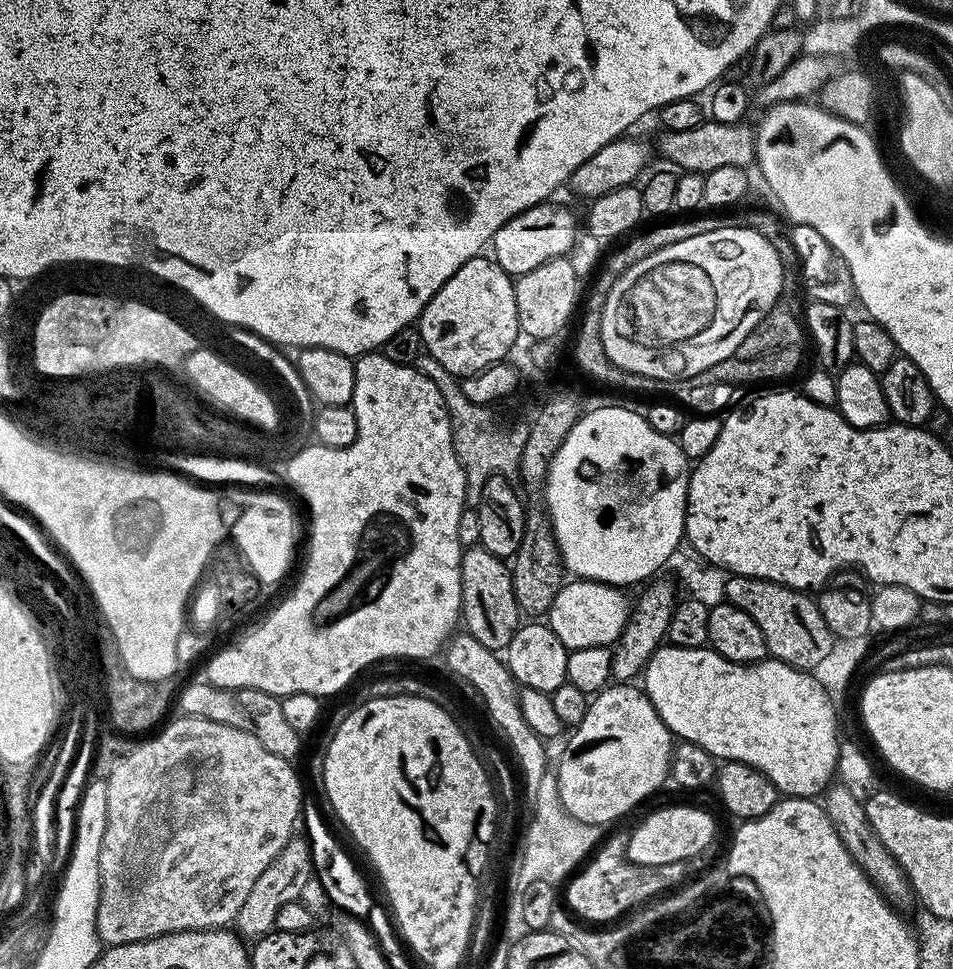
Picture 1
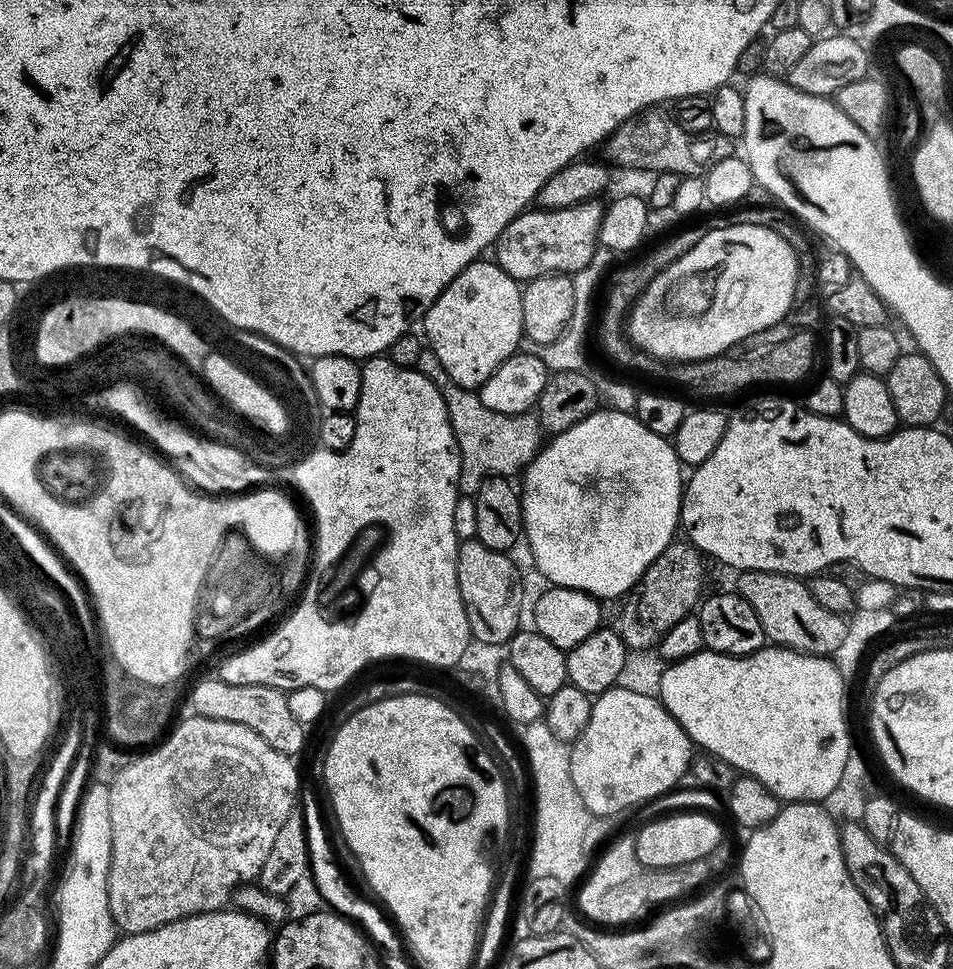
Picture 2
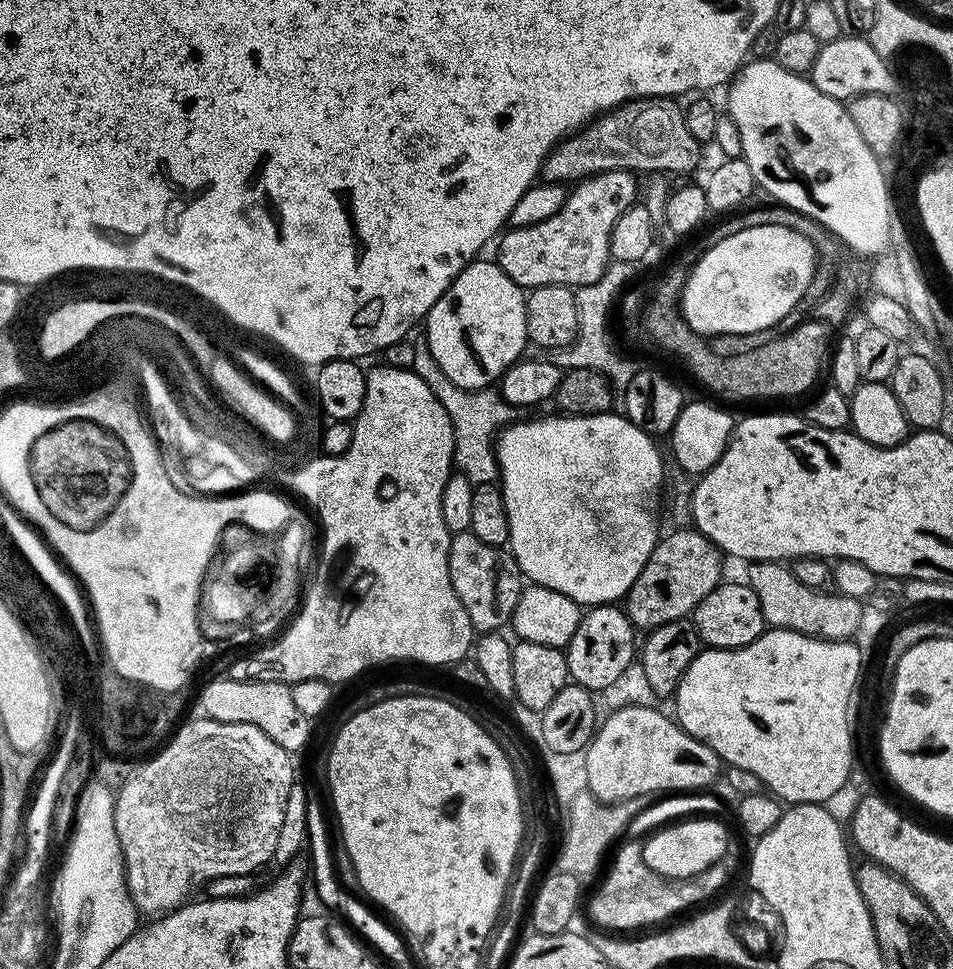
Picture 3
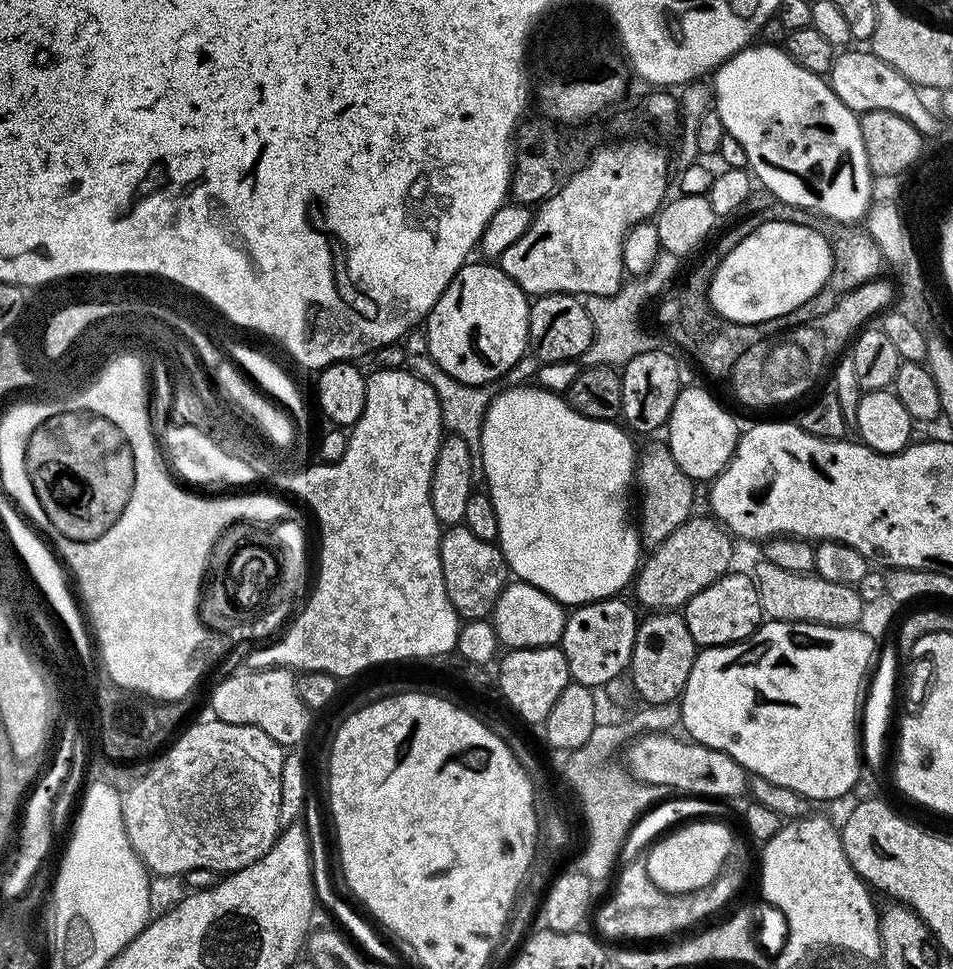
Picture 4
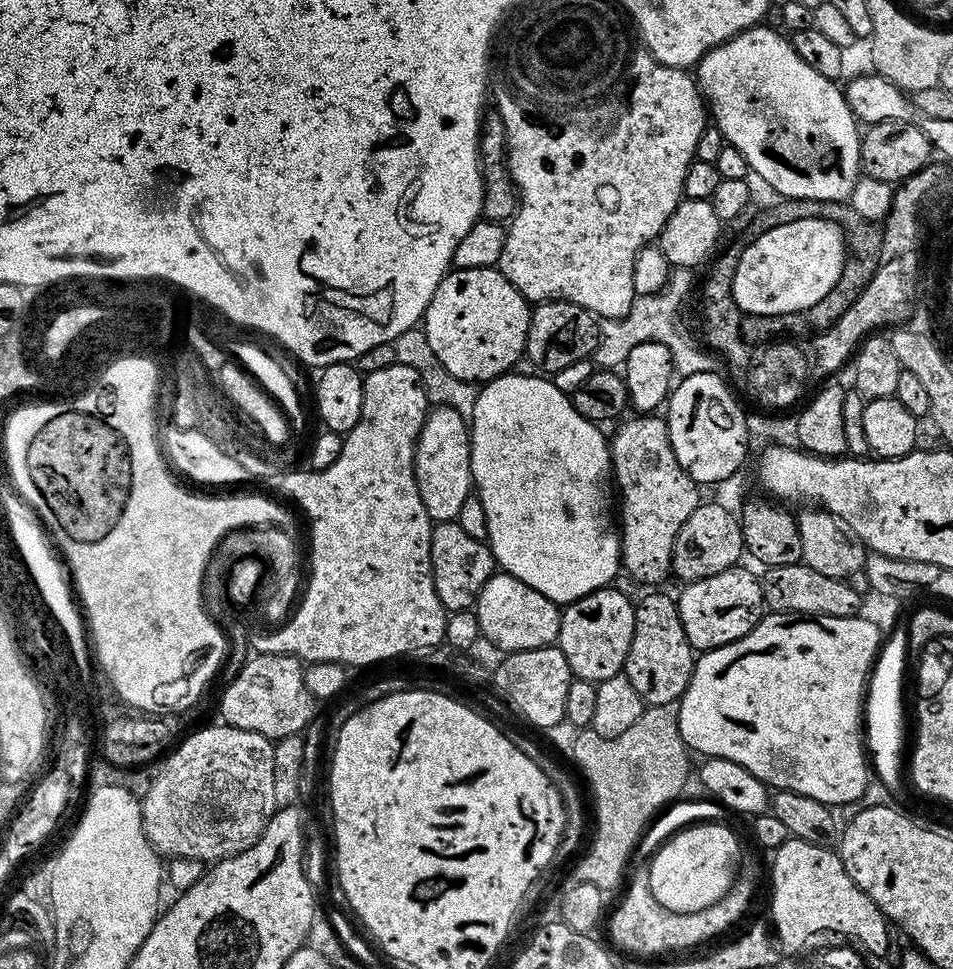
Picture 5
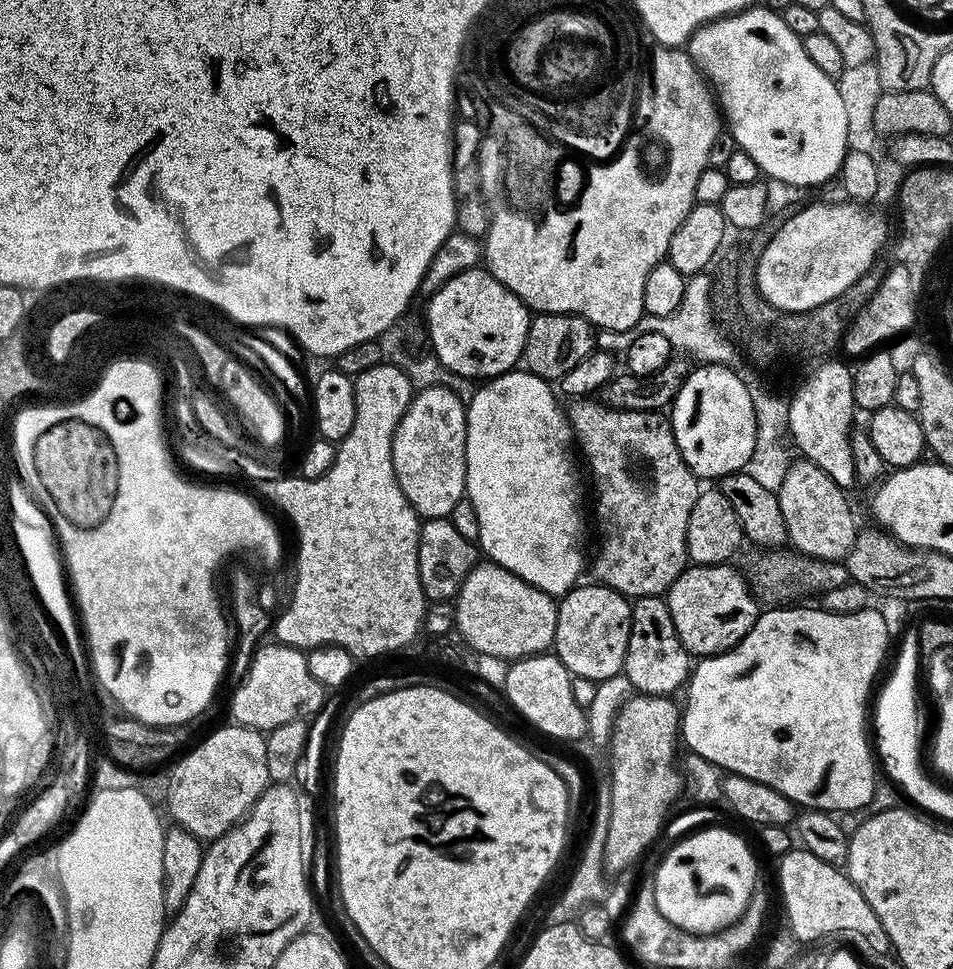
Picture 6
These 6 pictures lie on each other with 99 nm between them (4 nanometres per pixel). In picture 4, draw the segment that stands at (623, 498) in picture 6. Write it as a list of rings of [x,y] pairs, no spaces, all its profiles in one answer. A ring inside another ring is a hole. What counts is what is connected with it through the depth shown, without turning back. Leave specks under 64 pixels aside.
[[[667,443],[648,444],[639,453],[636,461],[635,483],[640,484],[638,500],[638,527],[643,543],[648,546],[661,544],[678,526],[682,526],[693,515],[692,503],[696,500],[697,485],[674,462]]]

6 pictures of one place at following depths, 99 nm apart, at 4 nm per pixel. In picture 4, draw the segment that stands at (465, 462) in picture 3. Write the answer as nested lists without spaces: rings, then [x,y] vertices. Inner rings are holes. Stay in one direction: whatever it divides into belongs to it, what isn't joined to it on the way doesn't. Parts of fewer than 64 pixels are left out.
[[[413,330],[408,333],[403,341],[404,358],[407,367],[418,378],[422,378],[438,394],[438,406],[442,410],[444,427],[451,435],[462,438],[469,446],[476,446],[480,443],[482,434],[482,422],[486,418],[486,410],[489,402],[492,401],[493,393],[487,387],[479,384],[463,384],[458,378],[450,378],[438,362],[430,354],[427,335],[423,331]]]

